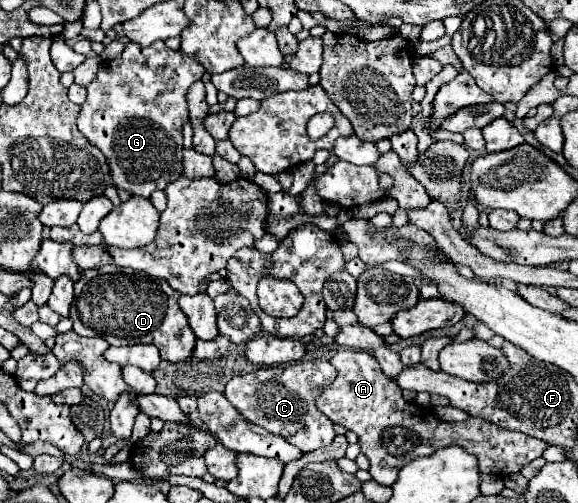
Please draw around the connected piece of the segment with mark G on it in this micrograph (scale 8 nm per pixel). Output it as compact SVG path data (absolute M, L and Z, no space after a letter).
M130 42L118 58L102 62L96 78L86 88L88 98L78 114L78 130L106 156L116 188L150 198L154 190L164 190L168 182L182 176L182 126L188 122L186 92L204 72L196 56L182 56L182 52L168 48L164 42L154 42L146 48Z

